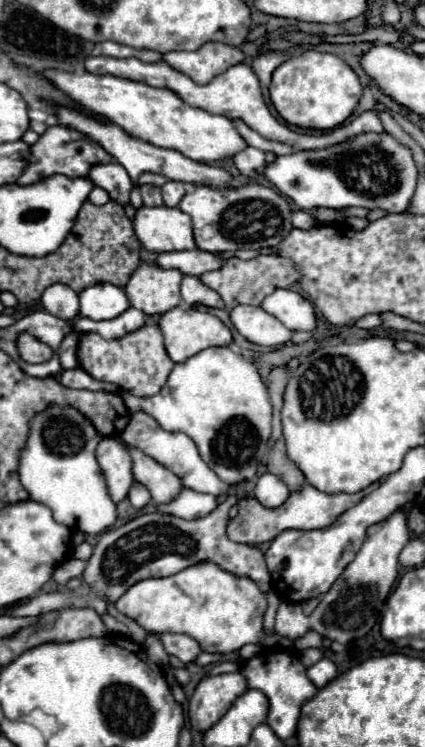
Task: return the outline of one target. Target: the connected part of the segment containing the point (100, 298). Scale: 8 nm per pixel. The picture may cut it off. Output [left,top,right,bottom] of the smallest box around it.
[79,283,129,319]

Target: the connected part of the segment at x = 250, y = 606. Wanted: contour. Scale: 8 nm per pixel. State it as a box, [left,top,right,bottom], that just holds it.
[115,561,293,653]

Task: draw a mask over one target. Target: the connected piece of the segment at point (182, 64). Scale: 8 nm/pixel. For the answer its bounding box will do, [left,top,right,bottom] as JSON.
[163,43,245,85]

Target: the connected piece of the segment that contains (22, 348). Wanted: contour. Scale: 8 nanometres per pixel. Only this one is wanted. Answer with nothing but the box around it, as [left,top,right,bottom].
[15,333,53,363]

